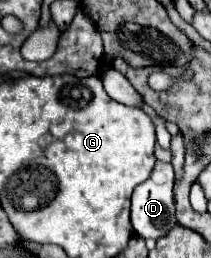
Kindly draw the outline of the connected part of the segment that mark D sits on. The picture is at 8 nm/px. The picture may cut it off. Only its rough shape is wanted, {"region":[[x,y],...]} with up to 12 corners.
{"region":[[156,162],[134,188],[132,226],[158,240],[174,218],[174,170]]}

